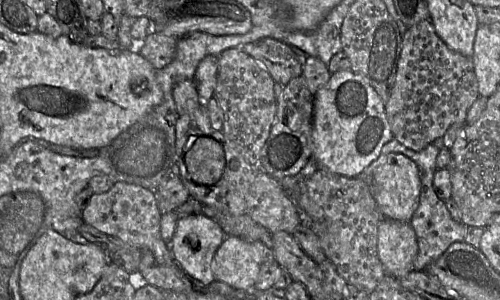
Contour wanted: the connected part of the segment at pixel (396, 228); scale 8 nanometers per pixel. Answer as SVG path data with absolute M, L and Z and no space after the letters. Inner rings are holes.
M383 217L378 225L377 252L386 275L400 279L413 271L418 243L409 222Z

